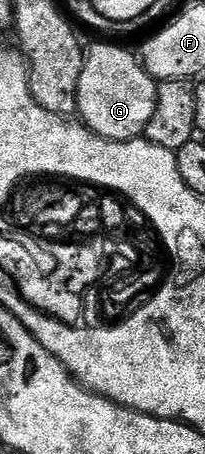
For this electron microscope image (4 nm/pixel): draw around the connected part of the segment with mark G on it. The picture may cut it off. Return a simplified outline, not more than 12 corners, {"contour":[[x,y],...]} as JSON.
{"contour":[[113,41],[90,46],[77,115],[104,139],[142,138],[158,80]]}

